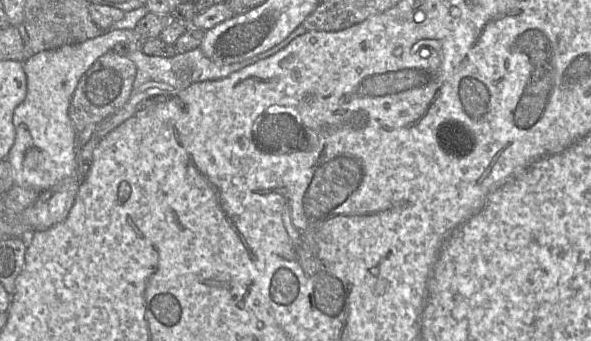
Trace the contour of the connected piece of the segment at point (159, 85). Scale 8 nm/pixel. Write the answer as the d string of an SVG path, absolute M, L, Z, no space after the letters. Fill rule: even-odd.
M139 47L127 54L127 57L135 63L137 68L136 78L129 100L114 114L94 125L88 126L79 134L77 133L77 146L82 147L92 138L102 139L105 137L120 124L132 117L137 112L137 105L144 99L157 95L175 95L193 83L225 78L234 72L255 64L254 61L256 60L256 55L254 55L233 64L218 65L209 59L199 47L170 58L146 55Z

